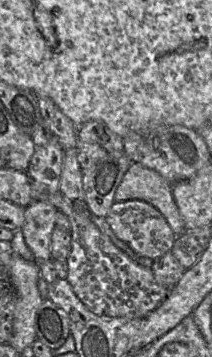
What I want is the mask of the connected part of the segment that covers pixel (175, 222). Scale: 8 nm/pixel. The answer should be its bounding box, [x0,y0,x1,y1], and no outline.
[114,163,185,237]

